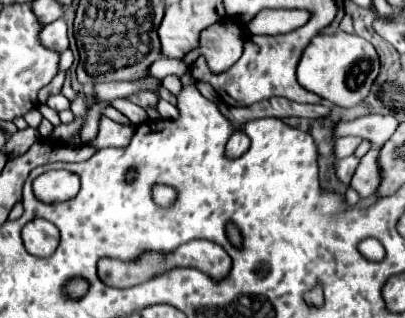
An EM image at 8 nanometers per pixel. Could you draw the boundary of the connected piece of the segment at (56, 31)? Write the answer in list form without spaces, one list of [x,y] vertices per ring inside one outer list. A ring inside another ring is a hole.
[[[57,19],[49,25],[45,25],[45,31],[41,31],[41,41],[47,47],[53,47],[55,51],[65,51],[69,47],[69,29],[63,19]]]

